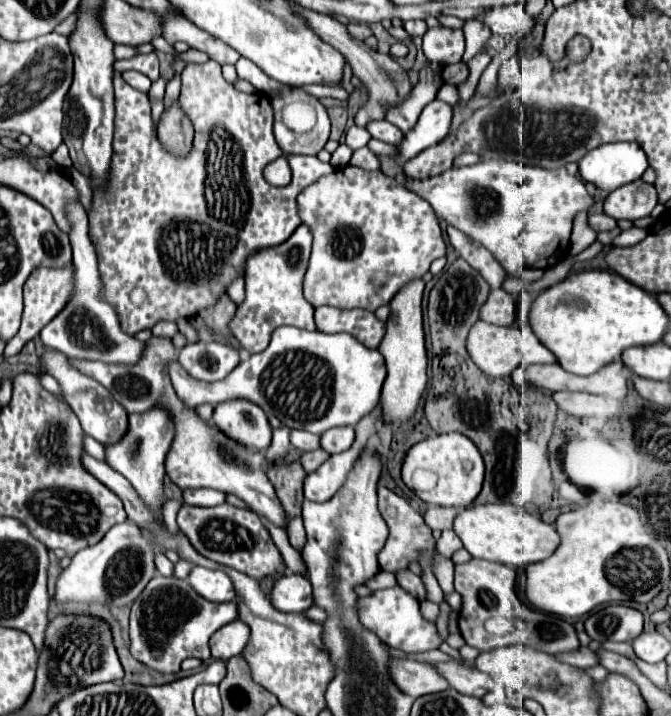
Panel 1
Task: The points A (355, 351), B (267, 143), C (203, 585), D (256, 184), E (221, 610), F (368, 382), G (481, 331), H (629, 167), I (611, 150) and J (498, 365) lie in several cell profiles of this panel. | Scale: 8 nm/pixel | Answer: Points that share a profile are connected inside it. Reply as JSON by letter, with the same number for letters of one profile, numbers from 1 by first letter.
{"A":1,"B":2,"C":3,"D":2,"E":4,"F":1,"G":5,"H":6,"I":6,"J":5}

